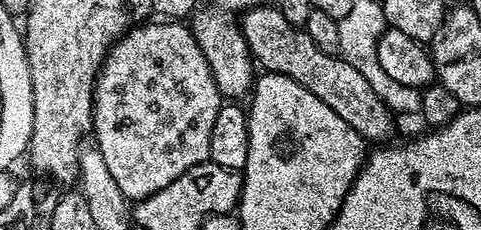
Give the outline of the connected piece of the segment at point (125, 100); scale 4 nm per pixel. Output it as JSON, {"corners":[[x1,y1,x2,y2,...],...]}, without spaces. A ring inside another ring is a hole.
{"corners":[[155,19,150,23,137,25,135,28,127,30,116,41,115,46,108,51,102,67,99,68,99,77,95,81,95,108,93,110,93,141,101,151,106,165,109,166,117,187,121,187,121,195,125,195,128,202,131,203,143,201,149,195,157,195,157,191,161,191,161,187,169,187,169,183,173,183,173,179,185,175,185,171,189,171,189,167,197,167,203,161,208,160,209,134,213,132,213,122,217,120,220,104,221,94,211,74,209,63,186,24,175,19]]}

